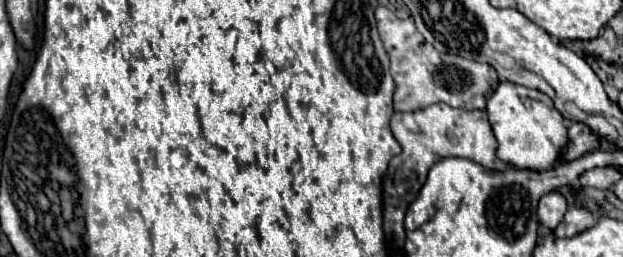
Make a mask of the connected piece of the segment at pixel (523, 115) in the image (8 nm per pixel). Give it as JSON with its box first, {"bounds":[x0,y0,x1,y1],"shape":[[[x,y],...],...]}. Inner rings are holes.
{"bounds":[487,81,567,171],"shape":[[[501,81],[487,99],[487,115],[499,143],[497,157],[501,161],[511,163],[517,169],[533,171],[547,171],[559,161],[567,143],[567,127],[551,97],[511,81]]]}

